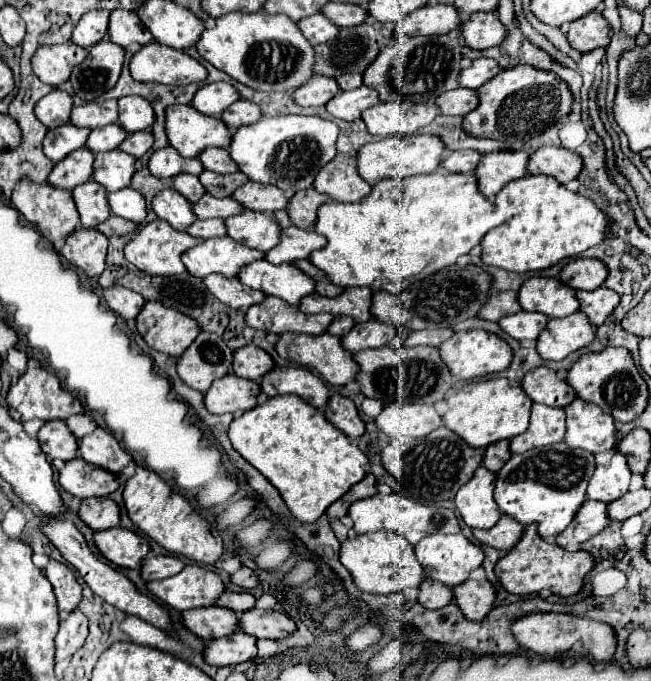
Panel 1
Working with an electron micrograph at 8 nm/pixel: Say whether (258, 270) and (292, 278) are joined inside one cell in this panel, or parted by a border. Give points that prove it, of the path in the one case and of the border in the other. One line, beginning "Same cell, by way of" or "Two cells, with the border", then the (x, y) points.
Same cell, by way of (270, 270)

